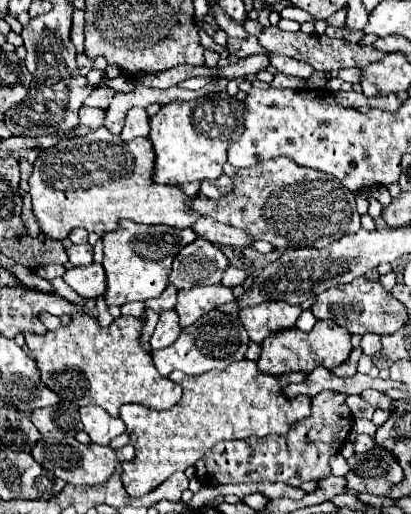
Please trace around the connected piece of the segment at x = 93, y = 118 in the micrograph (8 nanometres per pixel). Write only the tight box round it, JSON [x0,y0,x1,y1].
[59,107,107,137]

